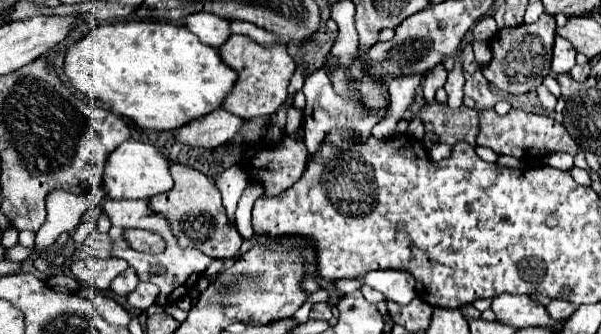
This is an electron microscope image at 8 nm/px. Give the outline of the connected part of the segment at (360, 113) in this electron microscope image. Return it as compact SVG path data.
M325 66L315 70L303 84L303 92L307 98L305 104L305 122L303 122L303 134L305 134L305 144L309 150L309 156L317 152L321 140L327 136L331 128L347 128L353 136L361 134L361 140L365 140L371 134L371 128L387 118L387 110L379 110L377 114L369 114L369 110L361 110L357 102L349 102L349 98L339 98L337 92L333 90L333 84L329 82L329 74L325 74Z

